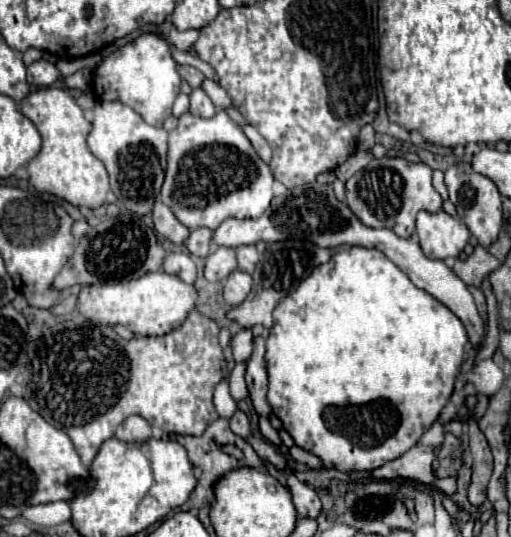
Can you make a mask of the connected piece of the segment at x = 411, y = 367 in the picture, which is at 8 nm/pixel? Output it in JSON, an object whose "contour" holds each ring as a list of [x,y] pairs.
{"contour":[[[352,247],[352,249],[338,249],[334,255],[332,255],[332,259],[328,261],[328,263],[324,263],[324,265],[320,265],[320,267],[316,267],[316,271],[312,271],[312,275],[308,277],[308,279],[304,279],[304,283],[300,283],[300,287],[292,293],[292,295],[286,295],[278,305],[276,305],[276,311],[274,311],[274,319],[276,319],[276,323],[274,323],[274,327],[270,329],[270,337],[266,339],[266,365],[268,365],[268,403],[270,403],[270,407],[272,407],[272,411],[274,411],[274,415],[276,417],[280,417],[280,421],[284,423],[284,429],[292,435],[292,439],[296,441],[296,445],[298,447],[302,447],[302,449],[306,449],[306,451],[310,451],[310,453],[314,453],[314,455],[318,455],[320,459],[322,459],[322,463],[326,465],[326,469],[338,469],[338,471],[372,471],[372,469],[378,469],[378,467],[382,467],[384,463],[388,463],[388,461],[394,461],[394,459],[398,459],[398,457],[402,457],[410,447],[414,447],[418,441],[420,441],[420,437],[432,427],[432,423],[440,417],[440,411],[444,409],[444,405],[448,403],[448,399],[450,399],[450,395],[452,395],[452,391],[454,391],[454,381],[456,381],[456,377],[458,377],[458,371],[460,371],[460,365],[462,365],[462,361],[464,361],[464,349],[466,349],[466,345],[468,345],[468,335],[466,335],[466,329],[464,329],[464,325],[460,323],[460,319],[454,315],[454,313],[450,313],[442,303],[438,303],[432,295],[428,295],[426,291],[422,291],[422,289],[418,289],[410,279],[408,279],[408,275],[404,273],[404,271],[400,271],[382,251],[378,251],[378,249],[366,249],[366,247]]]}

